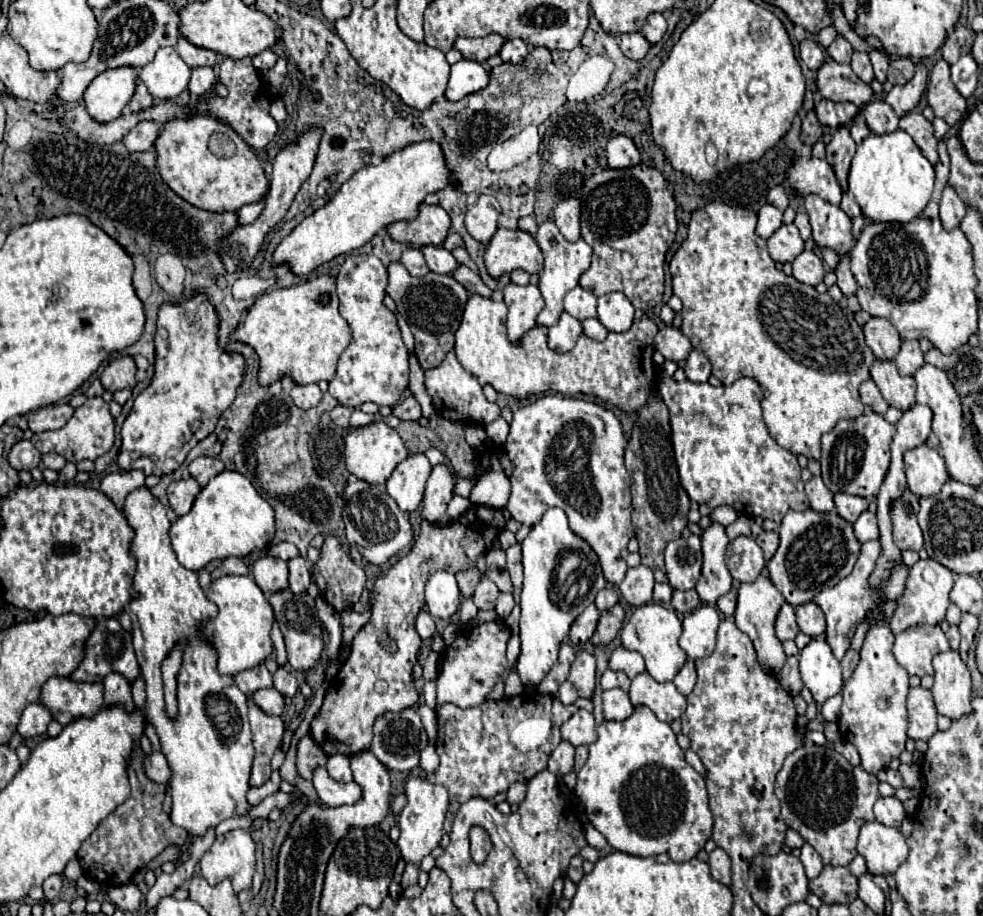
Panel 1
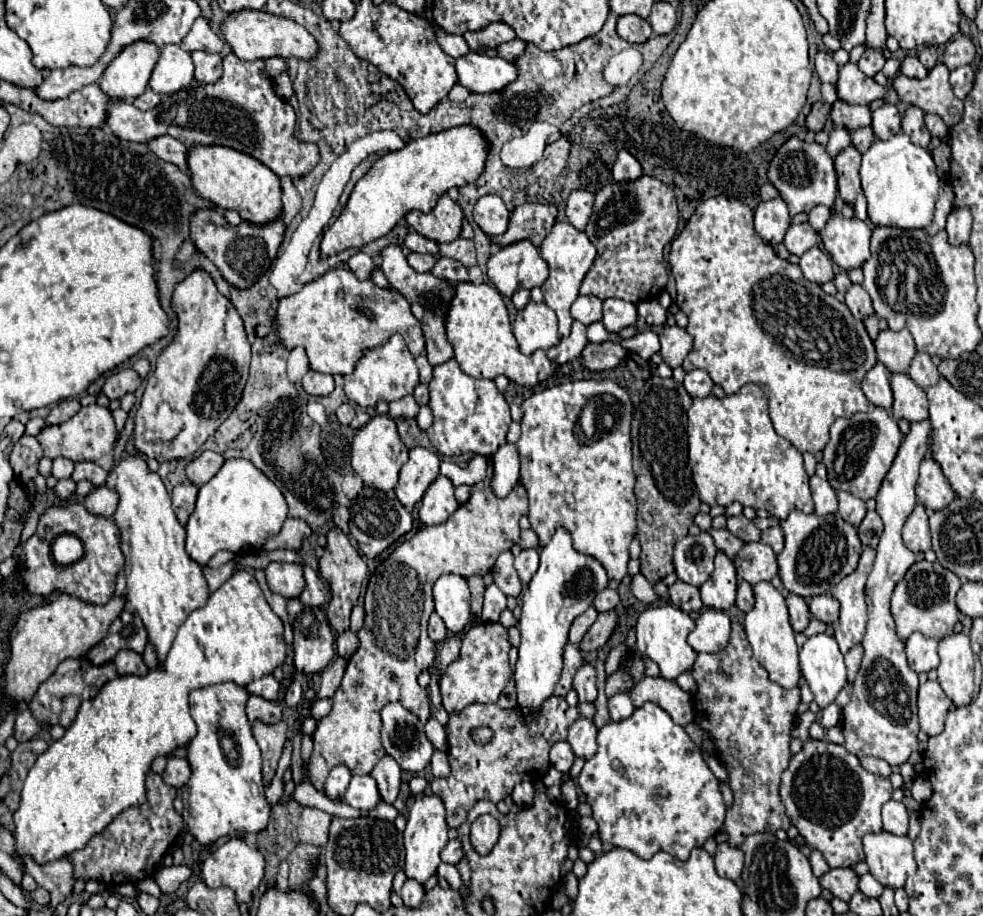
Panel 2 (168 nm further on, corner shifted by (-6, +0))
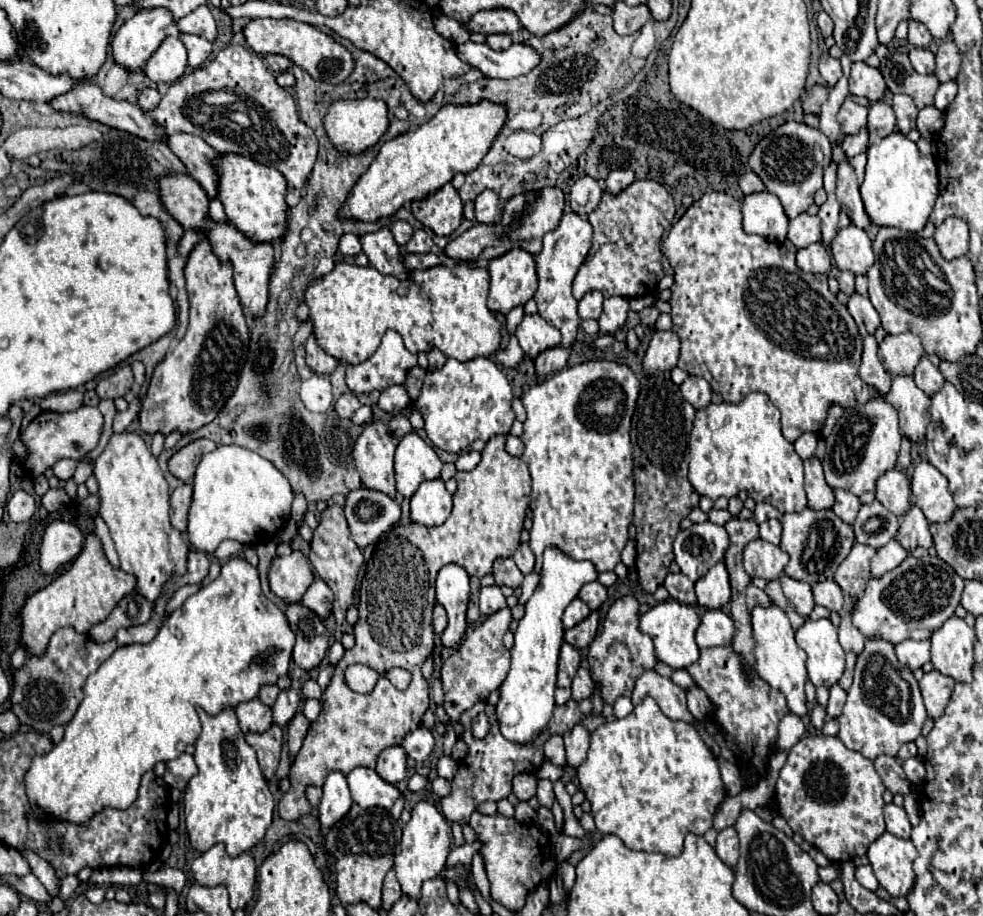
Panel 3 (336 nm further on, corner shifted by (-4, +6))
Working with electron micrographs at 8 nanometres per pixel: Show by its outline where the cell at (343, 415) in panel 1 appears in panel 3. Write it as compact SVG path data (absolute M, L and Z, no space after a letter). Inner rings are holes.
M344 393L344 395L338 397L338 401L336 401L334 407L336 407L336 411L338 411L338 415L342 419L350 419L354 415L354 411L358 407L362 407L362 403L358 401L358 397L354 393Z

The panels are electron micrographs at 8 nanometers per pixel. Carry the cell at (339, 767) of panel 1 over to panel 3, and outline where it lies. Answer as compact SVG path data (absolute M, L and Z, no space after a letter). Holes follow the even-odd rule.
M332 771L324 781L324 797L318 807L318 813L322 813L322 827L330 829L350 811L350 807L352 807L352 799L346 777L338 771Z

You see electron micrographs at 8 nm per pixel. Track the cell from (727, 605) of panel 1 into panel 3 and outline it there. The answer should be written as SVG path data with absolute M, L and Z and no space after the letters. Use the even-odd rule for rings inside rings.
M748 585L748 591L746 591L746 605L748 605L748 609L752 611L754 607L758 607L758 605L772 605L772 599L762 591L762 589L758 589L756 585Z

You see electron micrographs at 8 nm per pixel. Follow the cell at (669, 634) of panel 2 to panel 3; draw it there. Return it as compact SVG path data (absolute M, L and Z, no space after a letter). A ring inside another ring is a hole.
M674 599L662 601L658 605L654 605L648 613L642 615L640 619L640 631L650 635L654 649L656 649L656 657L658 661L670 665L672 669L684 669L688 665L692 665L694 661L698 661L698 645L694 641L694 633L698 629L698 625L702 623L702 617L698 615L696 607L692 605L682 605Z

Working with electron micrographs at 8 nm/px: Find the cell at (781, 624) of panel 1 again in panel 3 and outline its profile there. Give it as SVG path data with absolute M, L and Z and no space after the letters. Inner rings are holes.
M782 575L780 583L782 583L786 599L792 603L792 607L796 609L796 613L800 617L808 617L812 613L812 609L814 609L812 587L808 583L804 583L804 581L794 581L788 575Z

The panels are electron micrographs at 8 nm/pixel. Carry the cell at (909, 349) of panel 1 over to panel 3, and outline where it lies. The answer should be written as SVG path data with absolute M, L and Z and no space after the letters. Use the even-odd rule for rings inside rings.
M922 357L922 361L918 363L916 371L914 371L914 381L916 385L926 393L926 395L934 395L938 393L938 389L942 389L944 385L944 377L942 373L938 371L938 367L934 367L928 357Z

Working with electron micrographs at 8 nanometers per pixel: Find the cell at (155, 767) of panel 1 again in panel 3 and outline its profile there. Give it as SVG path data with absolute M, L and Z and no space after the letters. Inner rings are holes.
M182 753L180 757L176 757L176 759L166 763L164 781L166 781L166 785L184 791L188 781L190 781L190 777L194 777L194 773L198 773L194 757L188 755L188 753Z

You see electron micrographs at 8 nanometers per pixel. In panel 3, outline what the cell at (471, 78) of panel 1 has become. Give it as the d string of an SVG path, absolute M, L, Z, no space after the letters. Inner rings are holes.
M468 41L458 45L456 51L464 63L478 67L486 77L498 79L514 79L526 75L540 61L540 53L524 43L512 43L504 51L494 51L486 43Z

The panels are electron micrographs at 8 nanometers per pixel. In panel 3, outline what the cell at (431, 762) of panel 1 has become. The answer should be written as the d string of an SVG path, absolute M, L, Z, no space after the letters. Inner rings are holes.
M440 757L438 765L436 765L436 773L438 773L440 777L448 779L448 781L450 781L450 777L454 777L456 769L458 769L458 763L456 763L452 757Z

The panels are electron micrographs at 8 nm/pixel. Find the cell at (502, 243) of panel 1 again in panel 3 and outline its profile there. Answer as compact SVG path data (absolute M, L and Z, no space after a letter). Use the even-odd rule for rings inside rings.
M512 249L506 255L492 259L488 309L492 313L508 315L510 309L524 305L534 297L538 277L534 257L524 249Z

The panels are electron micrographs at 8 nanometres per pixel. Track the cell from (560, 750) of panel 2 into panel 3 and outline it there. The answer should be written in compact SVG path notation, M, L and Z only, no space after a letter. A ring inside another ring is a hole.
M552 735L546 743L544 743L544 757L558 765L558 767L564 767L566 765L566 755L564 755L564 743L562 743L562 737L560 735Z

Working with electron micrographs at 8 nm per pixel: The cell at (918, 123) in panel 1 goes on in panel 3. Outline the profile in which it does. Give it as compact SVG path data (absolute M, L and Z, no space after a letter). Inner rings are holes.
M894 95L892 97L892 109L894 109L894 115L896 115L896 125L902 133L908 133L910 129L914 129L916 125L916 105L912 101L912 97L908 95Z

